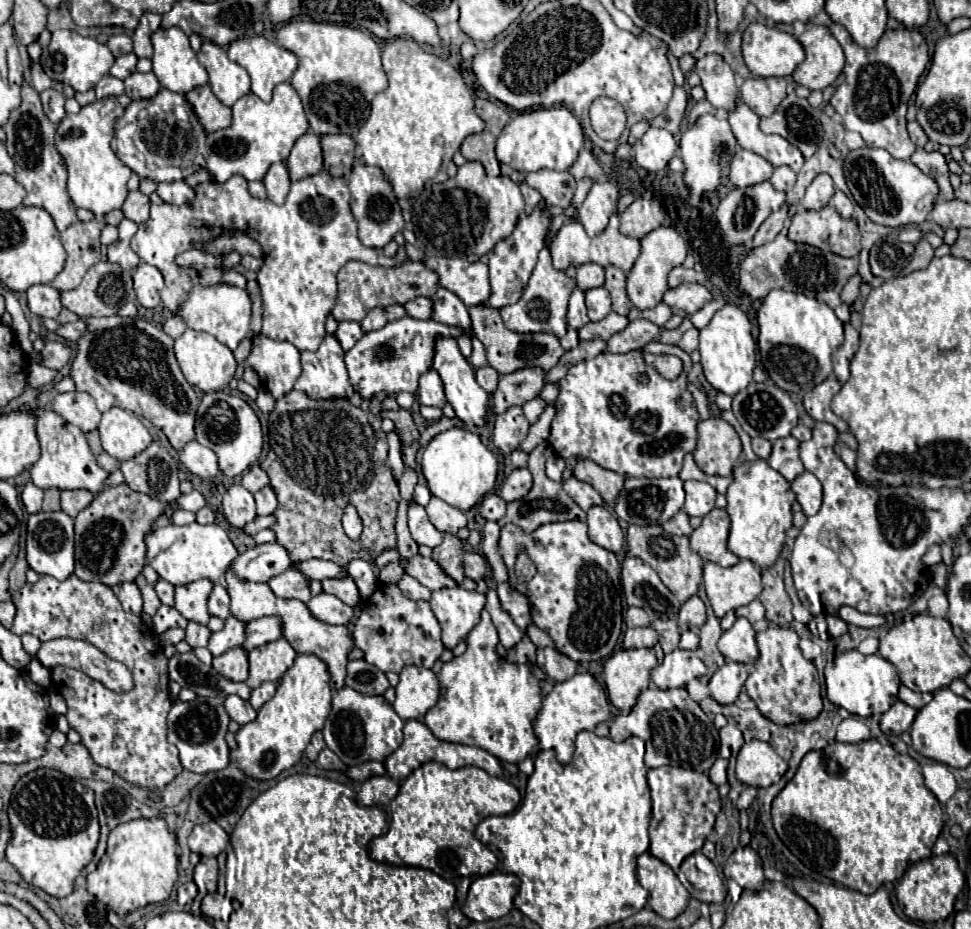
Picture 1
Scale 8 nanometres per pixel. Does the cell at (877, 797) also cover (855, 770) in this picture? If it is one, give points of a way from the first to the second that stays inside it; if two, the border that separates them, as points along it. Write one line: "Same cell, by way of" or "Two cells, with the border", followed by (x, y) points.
Same cell, by way of (877, 794)

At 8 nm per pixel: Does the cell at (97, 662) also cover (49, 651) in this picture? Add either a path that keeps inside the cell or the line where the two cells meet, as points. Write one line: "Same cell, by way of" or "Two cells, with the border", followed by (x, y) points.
Same cell, by way of (84, 648)

